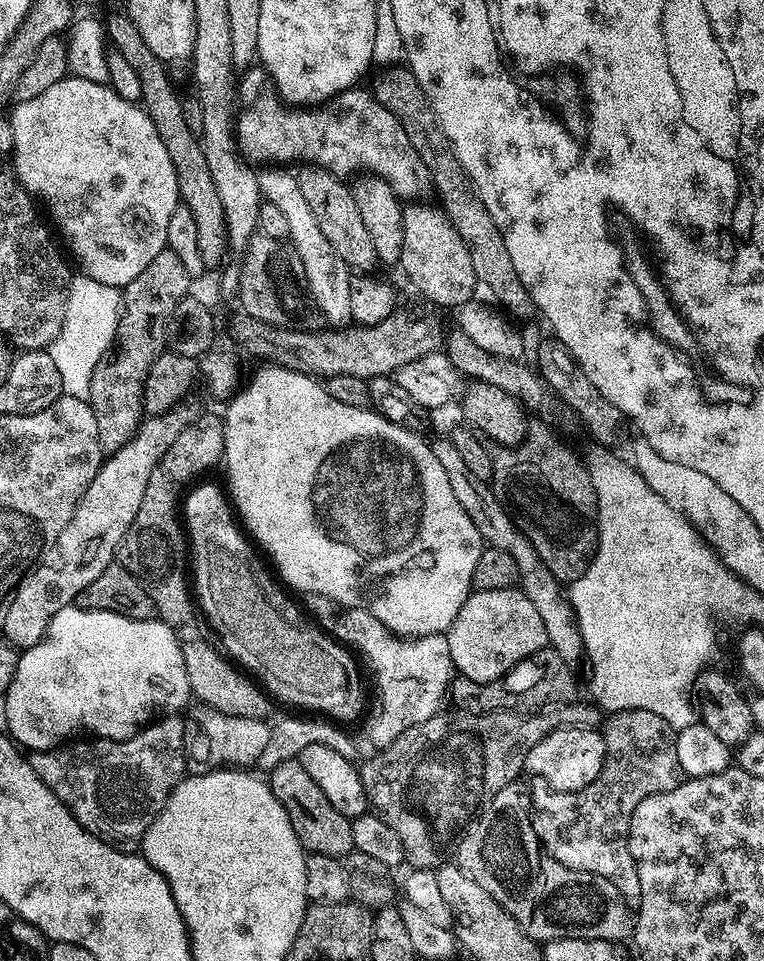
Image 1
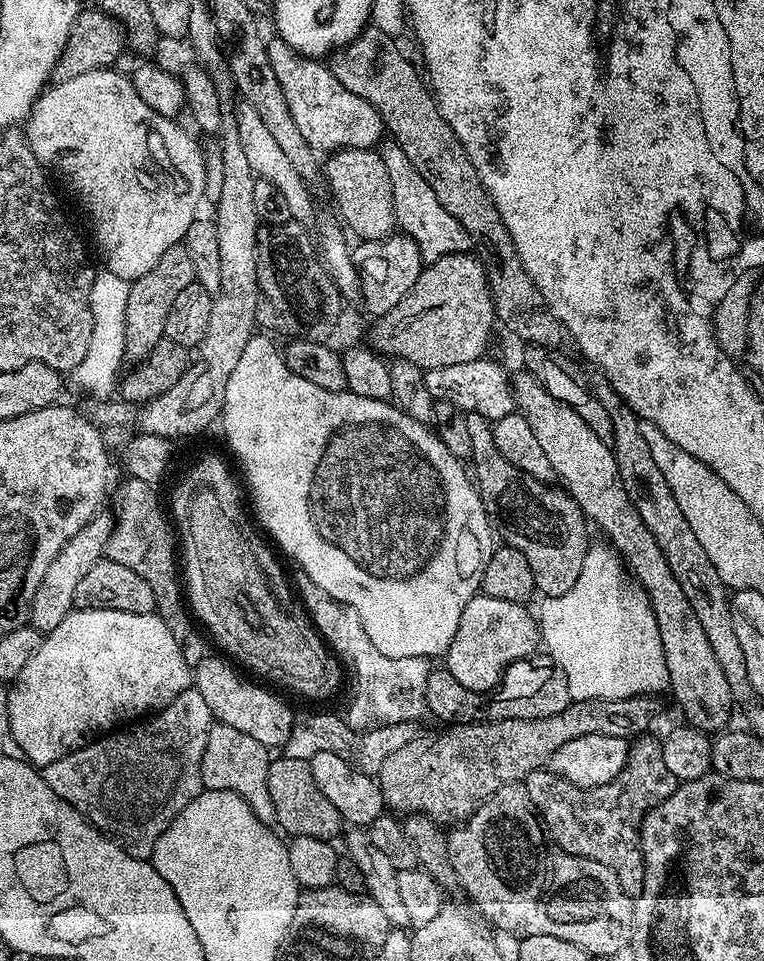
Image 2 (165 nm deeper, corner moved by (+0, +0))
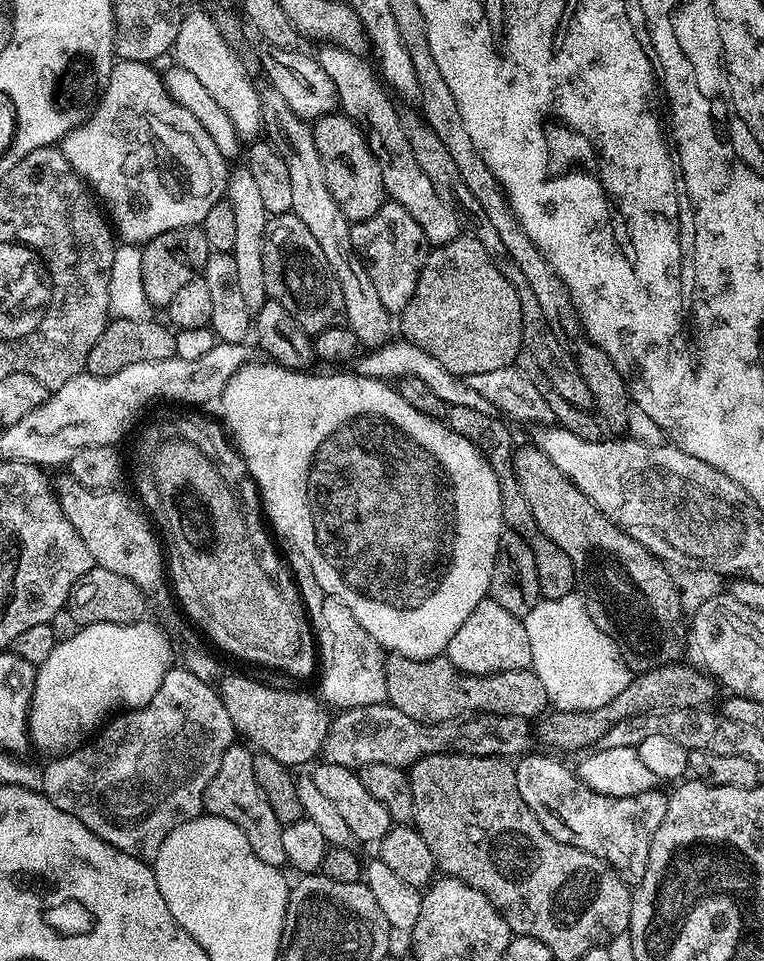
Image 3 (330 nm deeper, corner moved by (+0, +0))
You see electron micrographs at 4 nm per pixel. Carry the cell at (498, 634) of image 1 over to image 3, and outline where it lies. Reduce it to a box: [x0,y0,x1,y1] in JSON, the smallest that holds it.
[446,598,531,676]

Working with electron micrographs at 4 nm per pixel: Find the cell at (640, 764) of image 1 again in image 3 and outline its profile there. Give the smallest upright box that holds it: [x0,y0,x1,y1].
[515,754,668,884]

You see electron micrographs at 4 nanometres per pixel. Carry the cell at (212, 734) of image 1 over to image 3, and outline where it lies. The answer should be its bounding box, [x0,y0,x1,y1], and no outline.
[204,742,287,869]

